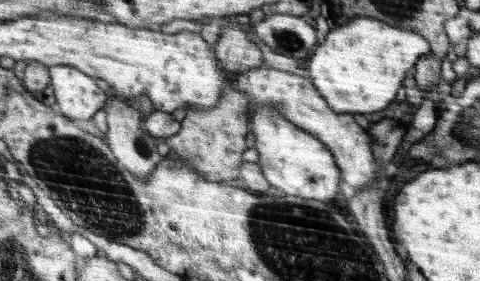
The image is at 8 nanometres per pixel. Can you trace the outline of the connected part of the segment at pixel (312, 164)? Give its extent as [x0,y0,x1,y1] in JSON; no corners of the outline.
[252,106,340,200]

